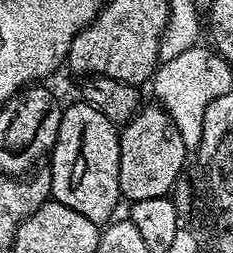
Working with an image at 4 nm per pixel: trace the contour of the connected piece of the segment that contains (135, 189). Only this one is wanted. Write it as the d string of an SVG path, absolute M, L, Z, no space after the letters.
M160 106L140 107L132 120L122 125L119 134L119 195L124 201L141 198L161 198L180 183L183 163L189 160L189 150L181 140L180 131Z

